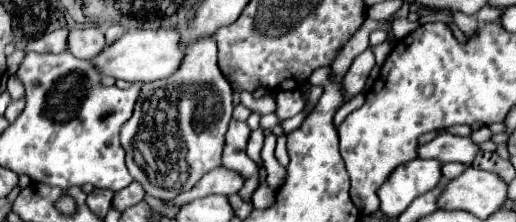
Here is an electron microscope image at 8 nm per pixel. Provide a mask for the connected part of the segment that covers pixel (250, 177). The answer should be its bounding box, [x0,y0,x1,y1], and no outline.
[222,120,260,202]

